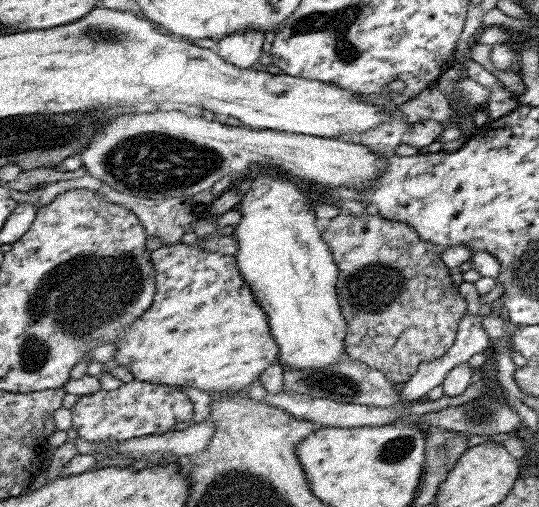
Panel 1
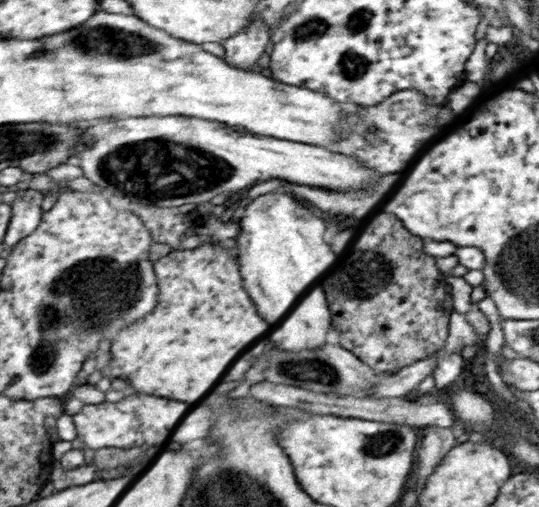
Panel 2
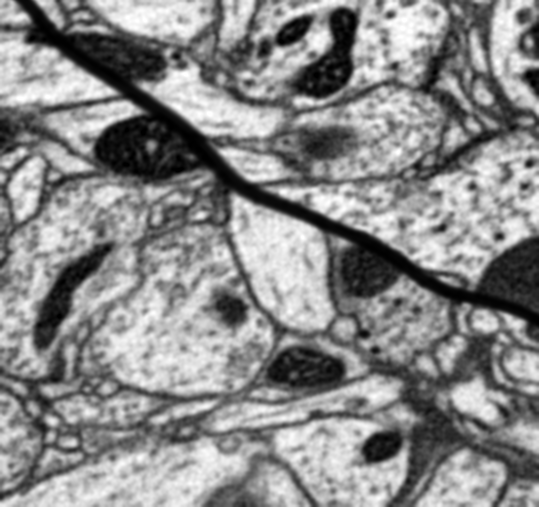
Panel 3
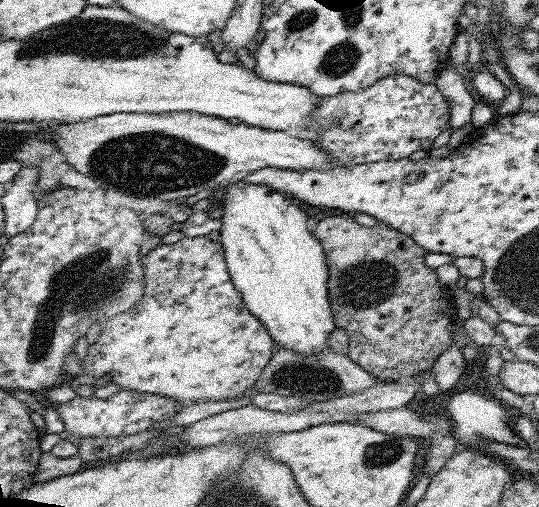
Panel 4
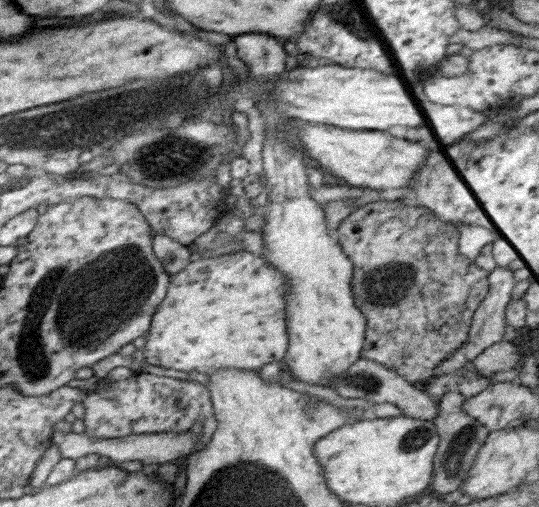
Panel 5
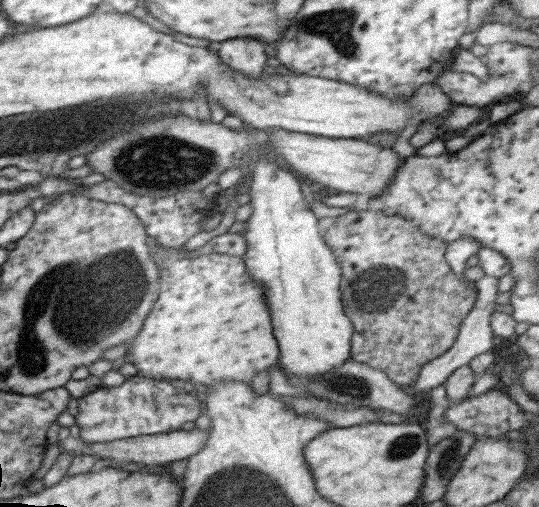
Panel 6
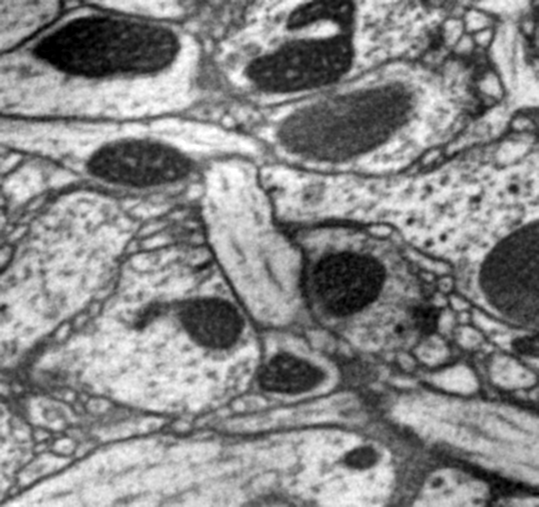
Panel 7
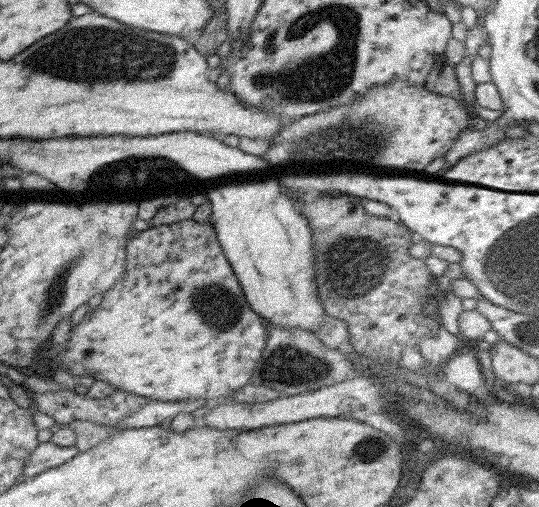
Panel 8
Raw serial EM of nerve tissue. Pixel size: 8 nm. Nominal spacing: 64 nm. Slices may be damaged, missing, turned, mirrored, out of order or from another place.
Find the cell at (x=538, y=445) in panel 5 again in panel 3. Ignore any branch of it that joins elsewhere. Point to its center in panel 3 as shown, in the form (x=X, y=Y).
(x=466, y=486)

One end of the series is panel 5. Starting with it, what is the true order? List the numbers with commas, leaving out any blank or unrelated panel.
5, 6, 1, 2, 4, 3, 8, 7

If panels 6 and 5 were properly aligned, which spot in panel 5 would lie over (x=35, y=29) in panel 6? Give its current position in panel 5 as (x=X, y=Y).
(x=41, y=25)

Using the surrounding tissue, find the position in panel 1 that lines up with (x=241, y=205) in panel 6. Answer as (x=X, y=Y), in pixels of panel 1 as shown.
(x=241, y=205)

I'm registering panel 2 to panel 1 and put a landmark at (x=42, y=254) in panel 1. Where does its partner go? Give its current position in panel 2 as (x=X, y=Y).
(x=46, y=259)

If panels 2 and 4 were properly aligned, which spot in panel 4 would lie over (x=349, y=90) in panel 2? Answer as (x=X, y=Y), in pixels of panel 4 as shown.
(x=340, y=80)

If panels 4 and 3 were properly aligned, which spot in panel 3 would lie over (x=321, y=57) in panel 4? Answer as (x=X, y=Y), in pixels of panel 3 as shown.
(x=313, y=69)

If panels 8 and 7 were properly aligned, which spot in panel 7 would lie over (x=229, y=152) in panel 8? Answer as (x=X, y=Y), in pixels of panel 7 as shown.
(x=229, y=131)

